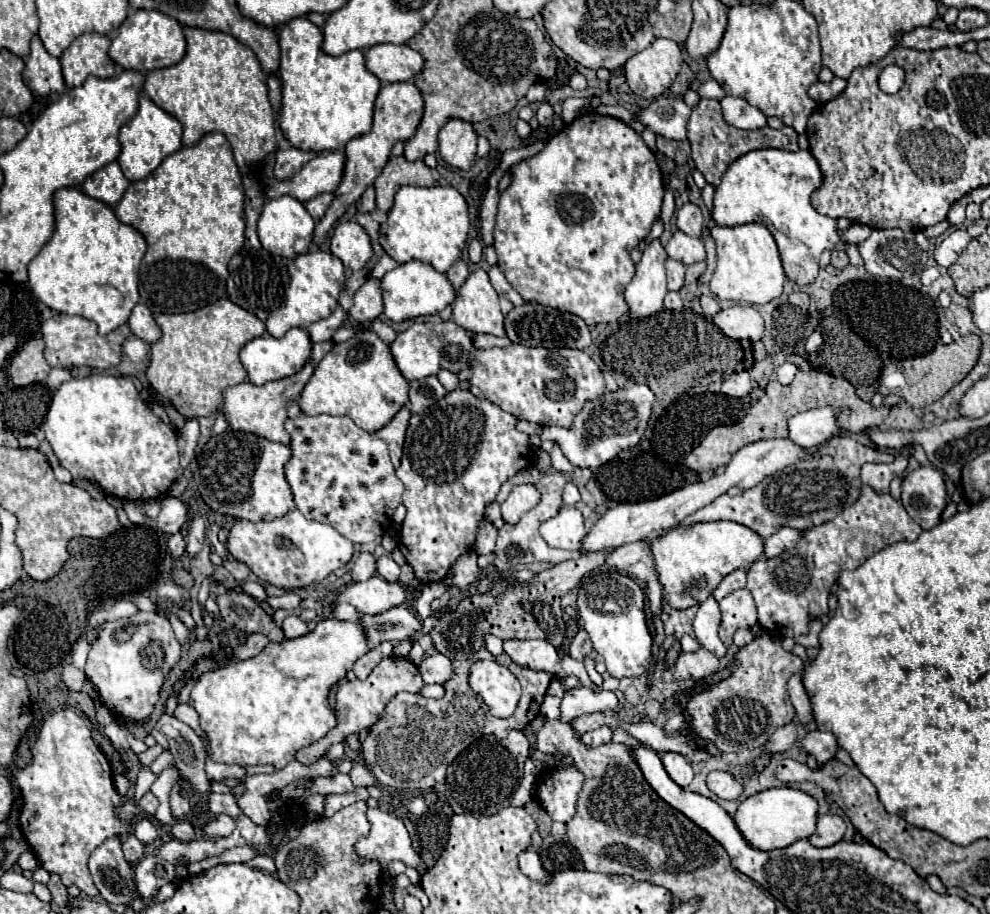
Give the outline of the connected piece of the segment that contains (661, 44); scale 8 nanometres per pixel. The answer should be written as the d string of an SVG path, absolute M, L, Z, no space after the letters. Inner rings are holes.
M659 38L623 66L629 88L647 100L665 94L681 70L681 48L677 42Z

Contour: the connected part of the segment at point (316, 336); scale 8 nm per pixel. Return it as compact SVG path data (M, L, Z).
M335 308L335 312L329 316L329 318L323 318L323 320L317 320L313 322L309 328L307 328L307 334L311 338L311 342L323 342L323 340L331 340L333 332L341 326L343 318L347 316L347 312L343 308Z

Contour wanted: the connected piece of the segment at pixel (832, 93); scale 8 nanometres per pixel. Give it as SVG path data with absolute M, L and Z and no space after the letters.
M833 78L829 84L823 84L823 82L815 82L809 86L809 96L821 104L833 100L837 94L841 94L841 90L845 88L847 80L843 78Z

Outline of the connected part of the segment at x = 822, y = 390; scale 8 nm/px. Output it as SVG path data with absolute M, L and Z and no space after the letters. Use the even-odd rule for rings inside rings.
M799 370L797 376L793 378L793 382L789 386L779 384L777 380L771 380L765 386L765 394L763 398L759 398L747 412L747 416L739 422L729 426L717 426L713 428L705 440L685 458L685 464L695 470L695 472L707 472L707 470L715 470L717 466L721 466L721 458L729 458L733 456L739 448L759 442L759 440L769 440L769 438L785 438L785 428L787 428L787 420L791 416L795 416L797 412L805 412L811 408L821 408L821 406L837 406L839 408L839 426L849 430L849 432L857 432L863 428L873 428L877 424L881 424L891 408L873 408L869 402L863 402L851 382L847 382L845 378L837 378L833 374L827 372L819 372L819 370L809 370L803 372Z

